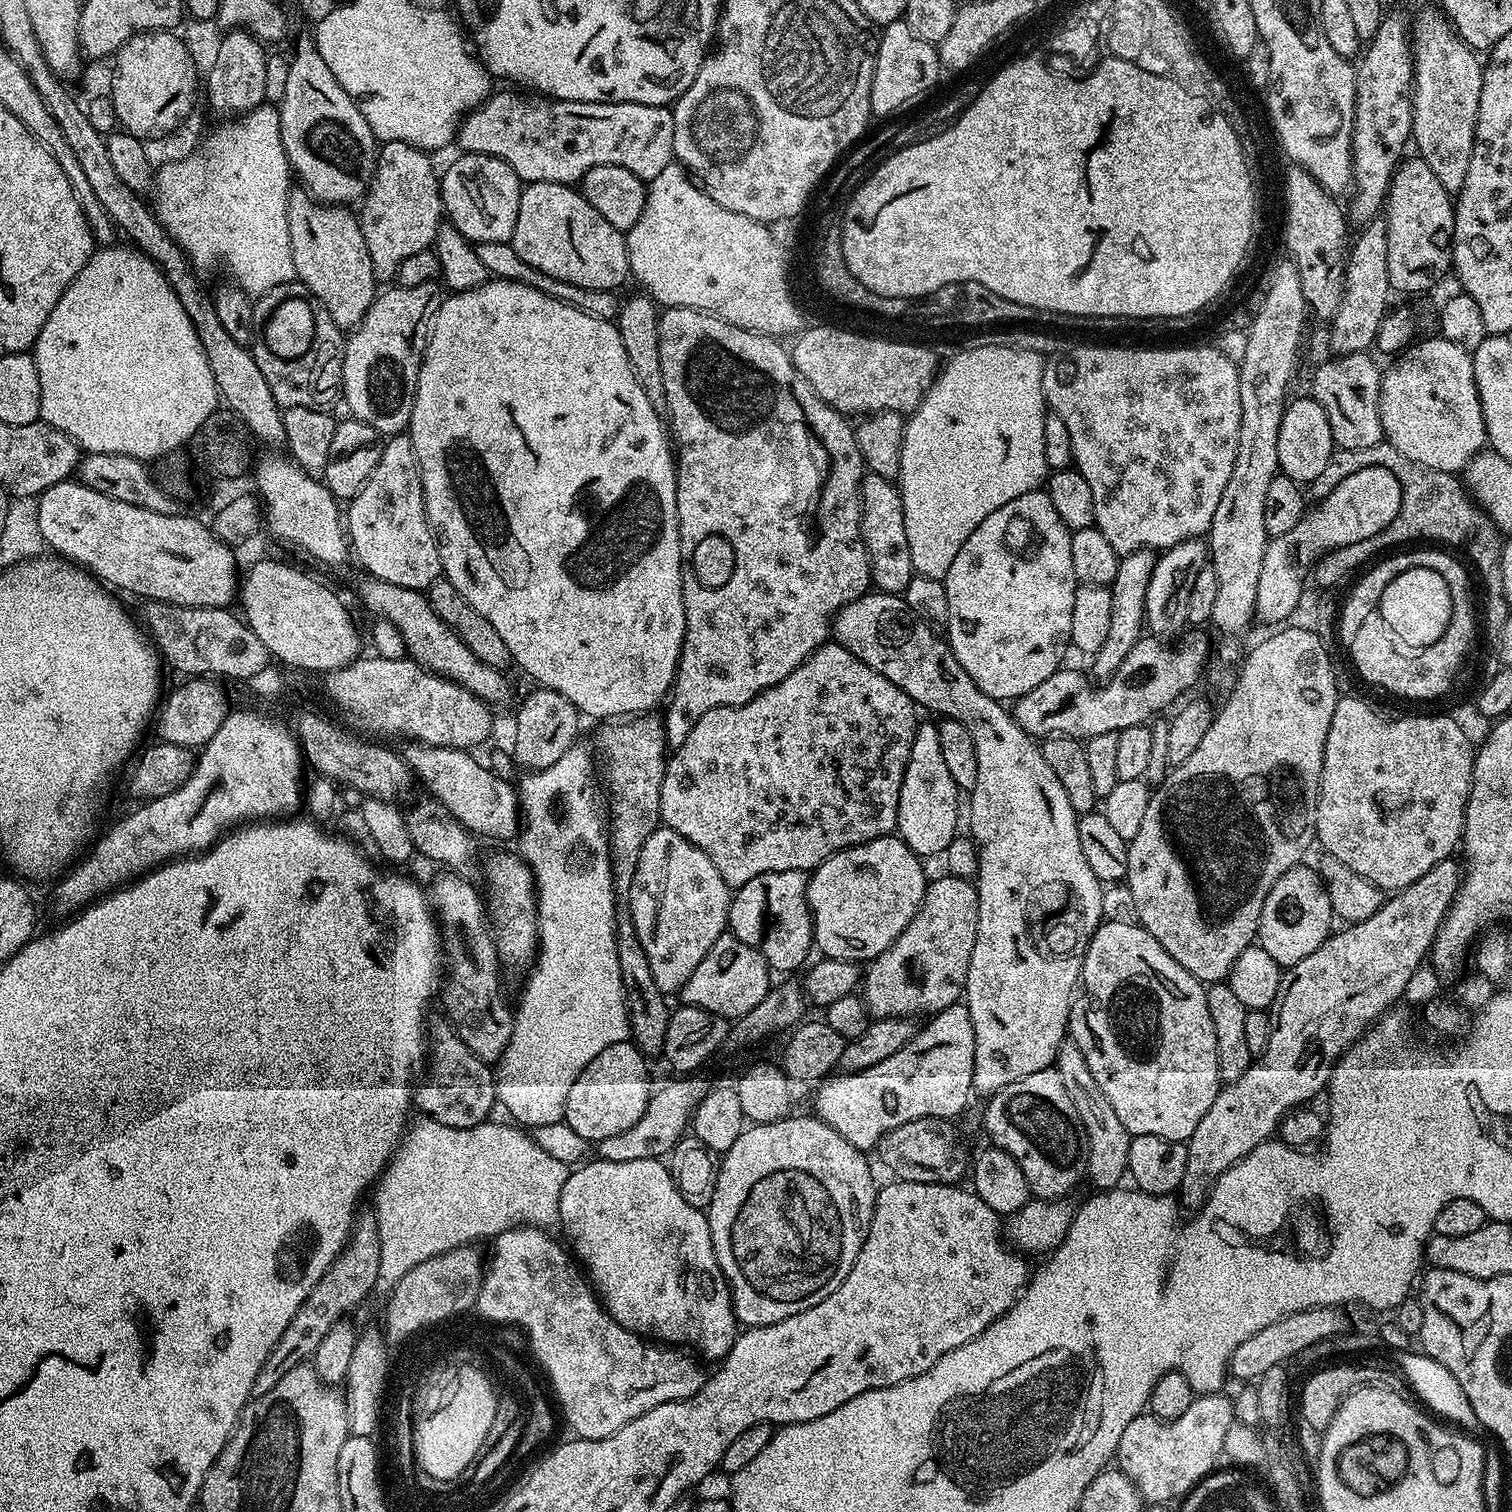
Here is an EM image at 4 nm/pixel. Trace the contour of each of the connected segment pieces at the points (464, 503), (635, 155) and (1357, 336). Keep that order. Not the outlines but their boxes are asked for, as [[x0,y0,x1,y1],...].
[[410,279,688,722],[458,90,674,186],[1328,218,1389,356]]

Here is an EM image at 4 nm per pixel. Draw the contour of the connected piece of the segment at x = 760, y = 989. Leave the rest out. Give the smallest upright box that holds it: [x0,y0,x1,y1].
[678,934,768,1018]

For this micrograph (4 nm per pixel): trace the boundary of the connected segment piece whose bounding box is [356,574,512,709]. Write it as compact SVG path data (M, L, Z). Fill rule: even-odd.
M367 574L361 577L356 584L356 592L360 595L361 602L373 612L373 617L389 620L394 622L394 626L398 626L411 659L435 676L445 676L456 684L462 684L466 690L473 692L489 706L495 706L497 709L511 706L512 688L504 677L505 673L501 669L486 666L486 662L477 658L470 650L470 646L466 646L466 642L458 638L455 630L446 626L442 618L438 618L423 591L394 586L390 582L375 580Z

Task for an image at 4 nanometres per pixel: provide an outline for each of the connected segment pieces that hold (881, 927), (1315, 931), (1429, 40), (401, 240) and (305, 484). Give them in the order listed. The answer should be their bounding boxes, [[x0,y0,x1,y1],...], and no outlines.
[[808,835,926,962],[1258,862,1334,969],[1410,7,1484,194],[358,140,445,281],[255,454,350,568]]

